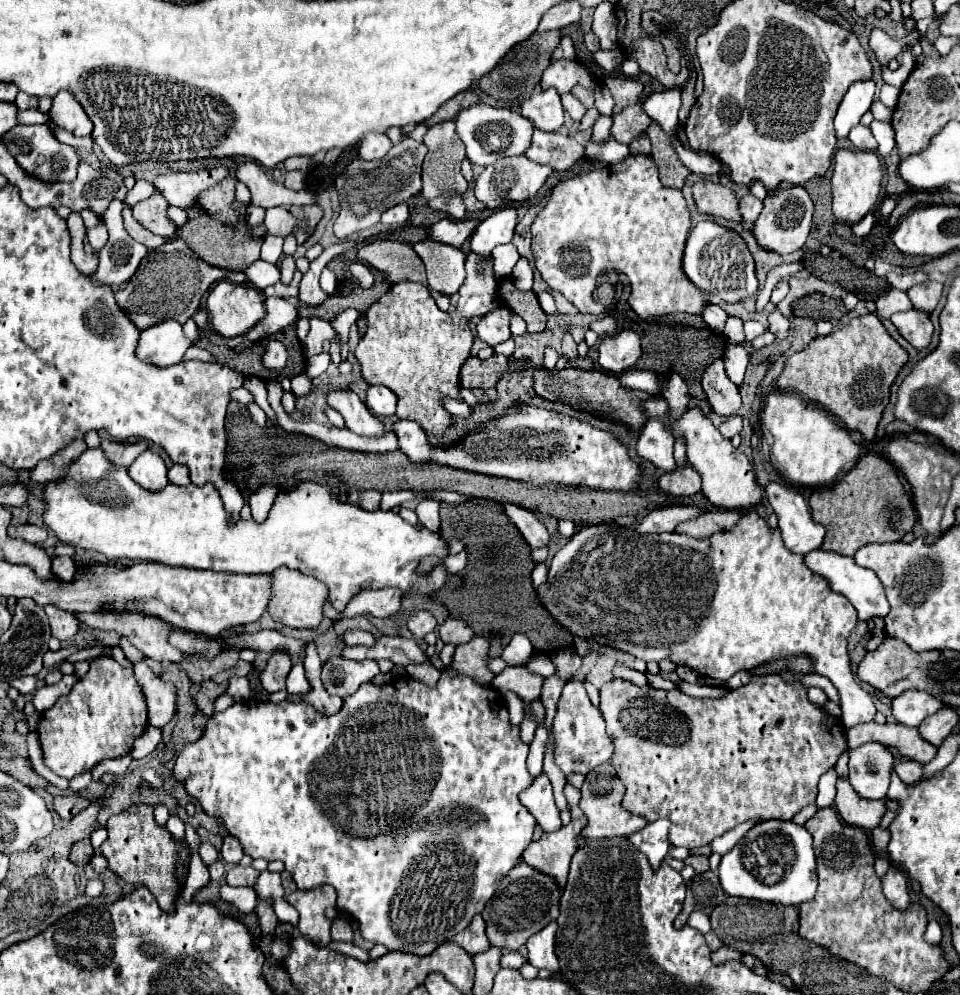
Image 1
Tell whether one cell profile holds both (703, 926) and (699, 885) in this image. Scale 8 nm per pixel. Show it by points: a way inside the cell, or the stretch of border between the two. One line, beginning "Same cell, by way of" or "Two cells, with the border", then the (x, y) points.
Two cells, with the border (687, 925), (688, 916), (692, 912), (702, 911), (704, 912), (704, 914), (710, 915)

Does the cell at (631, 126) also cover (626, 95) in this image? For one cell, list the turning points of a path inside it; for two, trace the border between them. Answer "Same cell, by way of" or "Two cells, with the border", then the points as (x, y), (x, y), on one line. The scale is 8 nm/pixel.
Two cells, with the border (613, 115), (617, 115), (617, 113), (620, 113), (624, 108), (627, 108), (628, 106), (641, 103)

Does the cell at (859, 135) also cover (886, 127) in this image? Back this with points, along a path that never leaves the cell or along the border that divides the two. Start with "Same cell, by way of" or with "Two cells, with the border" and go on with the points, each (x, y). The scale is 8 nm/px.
Two cells, with the border (869, 126), (870, 130), (872, 131), (872, 134), (874, 135), (874, 138), (876, 139), (876, 142), (878, 142), (877, 153)

